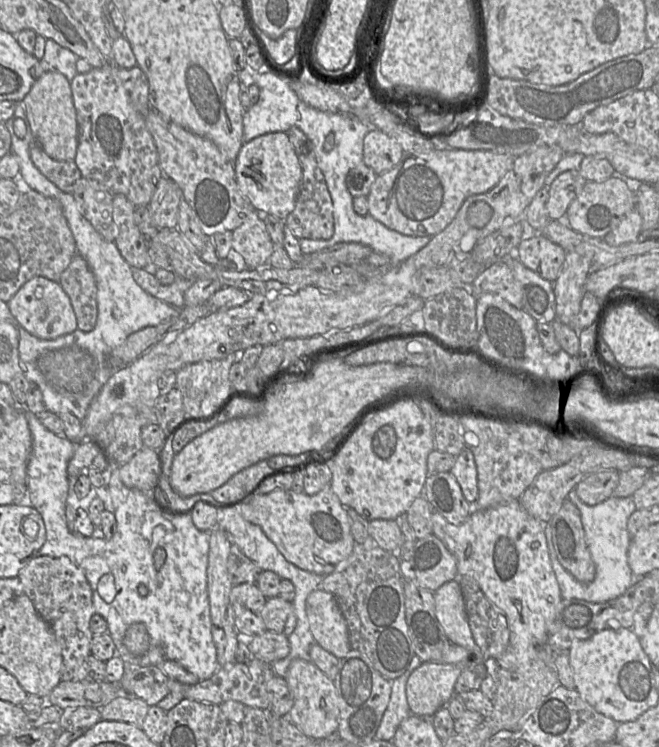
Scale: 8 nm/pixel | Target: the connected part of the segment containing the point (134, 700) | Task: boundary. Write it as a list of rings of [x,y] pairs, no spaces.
[[[129,694],[127,697],[117,697],[97,709],[102,720],[121,721],[140,727],[149,707],[144,700]]]

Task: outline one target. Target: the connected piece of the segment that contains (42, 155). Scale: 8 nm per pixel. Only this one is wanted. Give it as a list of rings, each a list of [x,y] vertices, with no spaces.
[[[38,143],[30,147],[29,155],[35,167],[65,193],[72,193],[83,178],[74,161],[52,159]]]

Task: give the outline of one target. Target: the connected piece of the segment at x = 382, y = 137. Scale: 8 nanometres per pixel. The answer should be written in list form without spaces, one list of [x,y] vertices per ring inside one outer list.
[[[371,128],[363,141],[363,162],[377,175],[392,169],[404,155],[401,145],[380,129]]]

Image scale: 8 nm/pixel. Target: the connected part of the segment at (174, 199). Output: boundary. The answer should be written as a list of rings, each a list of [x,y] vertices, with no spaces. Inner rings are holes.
[[[163,177],[147,205],[153,225],[159,230],[177,228],[178,210],[183,193],[170,178]]]

